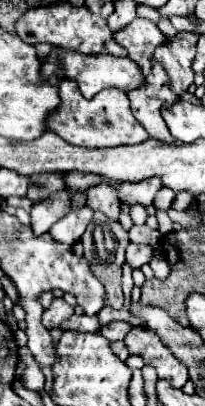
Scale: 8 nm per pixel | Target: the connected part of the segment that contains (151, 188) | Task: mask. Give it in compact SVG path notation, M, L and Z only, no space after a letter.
M146 179L144 183L116 183L116 189L118 189L120 201L128 205L140 203L148 207L154 203L154 197L162 189L162 183L160 179Z

